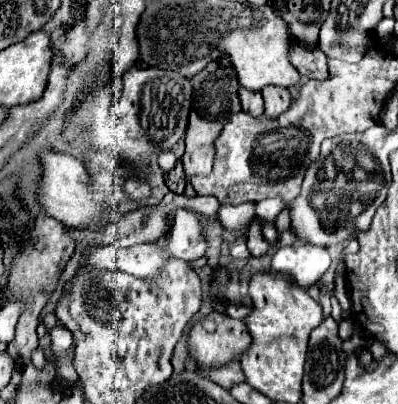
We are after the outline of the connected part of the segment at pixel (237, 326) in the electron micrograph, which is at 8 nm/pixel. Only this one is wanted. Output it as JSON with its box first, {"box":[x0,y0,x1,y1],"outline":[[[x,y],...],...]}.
{"box":[188,316,252,368],"outline":[[[214,316],[214,330],[206,330],[202,322],[196,322],[190,330],[188,352],[190,358],[204,368],[224,366],[230,360],[240,360],[240,356],[250,348],[252,338],[242,320],[230,316]]]}

